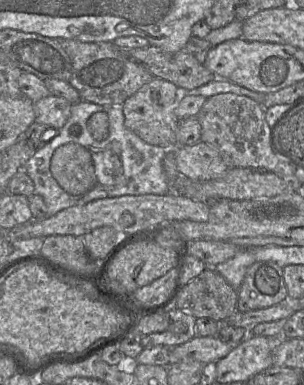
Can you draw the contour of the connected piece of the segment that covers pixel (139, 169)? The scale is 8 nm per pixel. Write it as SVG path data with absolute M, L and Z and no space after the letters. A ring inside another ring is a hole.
M80 100L77 103L72 104L70 116L63 127L59 130L58 134L50 142L36 149L34 154L26 161L22 169L24 169L28 176L32 179L34 184L34 193L42 197L47 208L47 216L49 217L68 207L84 205L88 202L102 198L124 195L164 195L170 193L170 180L167 178L162 166L163 158L168 150L169 149L144 142L135 133L129 130L124 124L122 105L104 106ZM74 126L78 126L77 135L73 135L71 133L71 129Z

